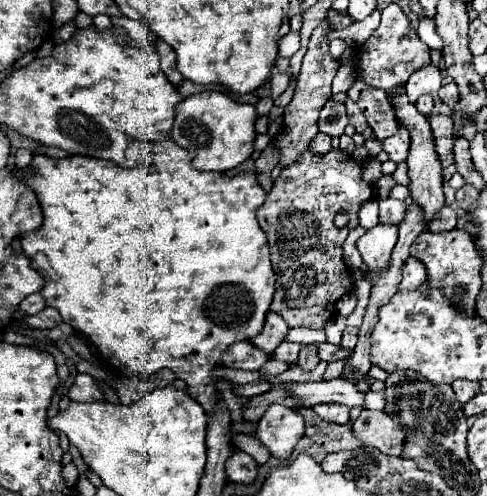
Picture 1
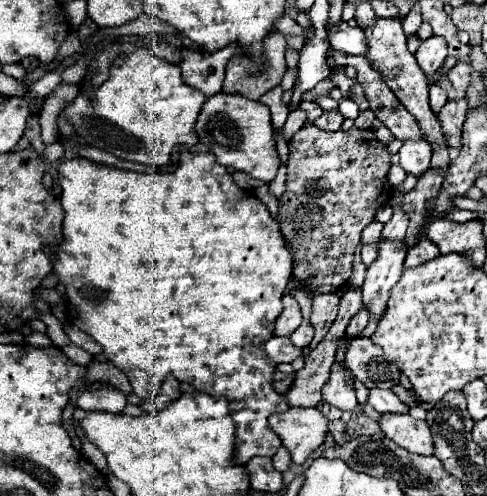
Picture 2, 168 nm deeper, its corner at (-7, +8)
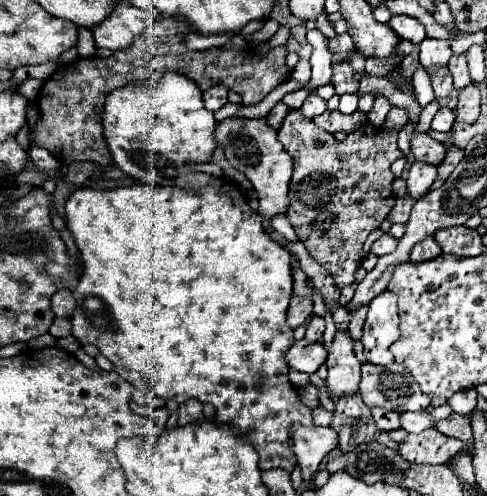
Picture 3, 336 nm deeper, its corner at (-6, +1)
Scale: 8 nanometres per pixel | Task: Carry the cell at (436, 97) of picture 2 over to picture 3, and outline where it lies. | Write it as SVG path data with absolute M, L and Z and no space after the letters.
M441 107L441 109L435 113L435 117L433 117L431 129L447 133L447 131L451 131L451 127L453 127L453 121L455 121L455 115L453 115L453 111L451 111L451 109L447 109L447 107Z

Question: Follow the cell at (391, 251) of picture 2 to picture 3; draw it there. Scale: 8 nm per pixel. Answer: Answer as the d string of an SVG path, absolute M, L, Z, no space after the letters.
M381 291L371 303L367 321L363 327L361 343L365 347L365 357L369 363L387 367L393 361L389 345L399 339L399 315L397 315L397 297L393 291Z

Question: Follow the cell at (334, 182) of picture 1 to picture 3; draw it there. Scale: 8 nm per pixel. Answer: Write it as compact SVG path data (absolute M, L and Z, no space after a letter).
M293 111L285 117L279 129L279 141L293 157L287 211L289 223L307 247L309 255L331 273L335 287L343 289L355 281L355 271L361 265L363 243L367 235L381 225L395 203L391 191L391 183L395 179L391 173L391 163L401 157L401 151L397 149L397 133L389 133L383 127L359 127L359 131L351 131L345 141L335 141L331 133L315 127L315 123L311 119L305 119L299 111Z

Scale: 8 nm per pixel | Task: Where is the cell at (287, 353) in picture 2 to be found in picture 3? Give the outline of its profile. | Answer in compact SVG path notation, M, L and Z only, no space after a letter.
M301 339L301 341L295 341L283 357L291 369L303 371L303 373L315 373L317 367L325 361L327 351L323 349L321 343L309 343Z

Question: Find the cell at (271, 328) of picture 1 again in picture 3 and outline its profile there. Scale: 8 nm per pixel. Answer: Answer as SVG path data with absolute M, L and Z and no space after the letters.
M293 297L289 303L289 309L287 309L287 325L291 329L297 329L309 317L311 311L313 311L313 299L311 297L305 297L305 299Z

